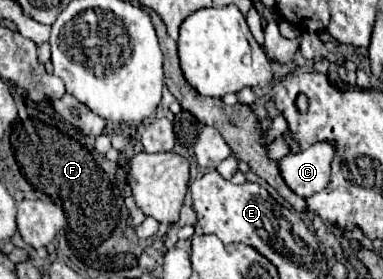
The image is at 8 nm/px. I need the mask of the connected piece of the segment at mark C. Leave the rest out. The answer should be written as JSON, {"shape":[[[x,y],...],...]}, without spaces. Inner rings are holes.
{"shape":[[[315,143],[305,151],[283,157],[279,161],[279,173],[293,193],[307,199],[327,187],[331,159],[333,147],[329,143]]]}

